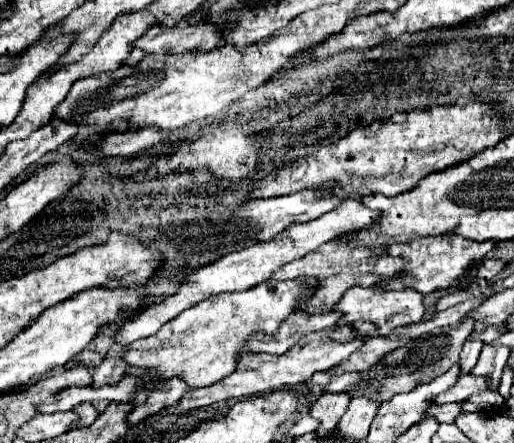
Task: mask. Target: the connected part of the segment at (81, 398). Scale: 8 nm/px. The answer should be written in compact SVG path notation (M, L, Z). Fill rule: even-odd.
M300 279L300 281L264 281L244 293L220 293L216 297L208 297L186 309L168 325L164 325L156 335L138 339L126 345L122 359L126 361L132 371L124 371L116 385L104 385L94 389L94 385L86 387L66 387L58 393L58 401L50 405L36 405L36 411L42 415L56 413L56 411L70 411L82 403L92 403L96 399L106 401L132 401L140 389L148 391L164 391L164 381L178 377L182 379L188 389L198 389L212 385L224 379L232 369L236 369L236 359L244 353L244 341L248 341L250 333L264 331L276 333L280 321L294 313L298 303L304 303L310 293L314 291L314 279Z

